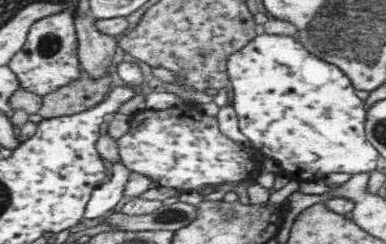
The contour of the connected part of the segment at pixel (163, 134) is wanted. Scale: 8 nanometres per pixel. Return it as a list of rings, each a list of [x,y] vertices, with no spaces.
[[[183,104],[180,106],[176,106],[173,108],[168,108],[165,110],[147,110],[143,109],[137,112],[134,112],[130,117],[130,129],[128,133],[125,133],[120,138],[116,139],[118,144],[118,153],[121,159],[121,162],[129,168],[131,171],[136,171],[137,173],[141,173],[147,176],[151,181],[155,182],[159,186],[163,187],[172,187],[173,189],[179,190],[181,192],[187,191],[202,191],[206,186],[213,185],[222,185],[229,182],[243,182],[246,178],[255,177],[259,172],[262,171],[261,162],[255,159],[255,155],[257,155],[257,149],[249,149],[249,145],[237,145],[229,139],[229,137],[225,136],[219,130],[219,123],[217,122],[216,116],[210,116],[199,110],[196,110],[194,107],[191,107],[187,104]]]

